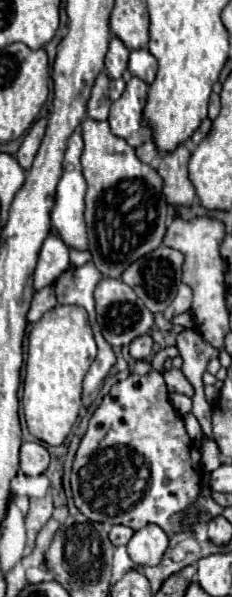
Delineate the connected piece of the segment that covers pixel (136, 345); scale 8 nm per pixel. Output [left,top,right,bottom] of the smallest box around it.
[128,334,154,360]

